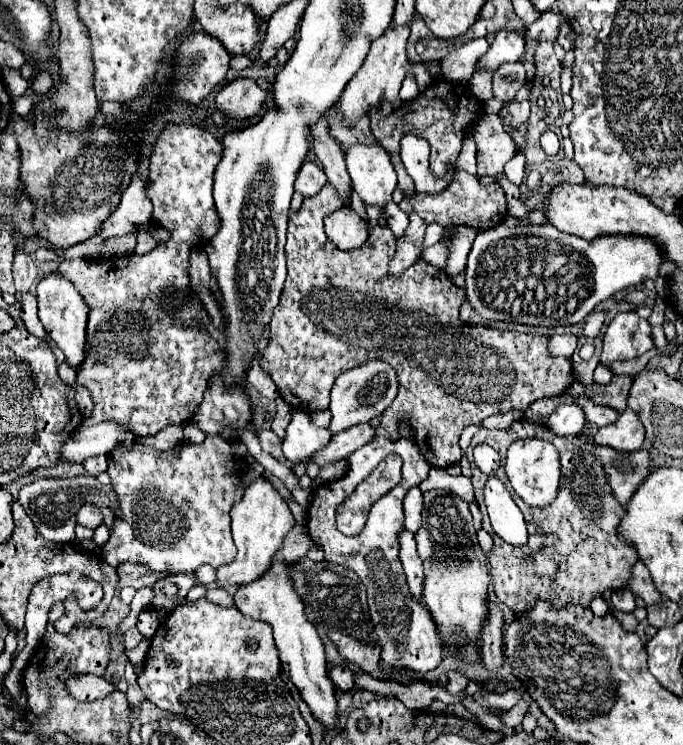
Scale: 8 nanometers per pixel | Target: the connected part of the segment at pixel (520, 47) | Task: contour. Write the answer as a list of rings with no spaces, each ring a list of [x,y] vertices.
[[[500,28],[496,32],[494,42],[490,44],[488,52],[478,58],[474,68],[494,72],[500,64],[522,60],[522,56],[524,56],[524,38],[522,38],[522,34],[518,34],[514,30],[508,30],[508,28]]]

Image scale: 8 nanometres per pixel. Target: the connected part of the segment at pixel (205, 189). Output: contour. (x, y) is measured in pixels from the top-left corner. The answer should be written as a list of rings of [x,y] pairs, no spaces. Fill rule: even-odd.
[[[168,124],[158,142],[154,144],[154,150],[152,150],[152,156],[150,156],[150,166],[148,166],[148,198],[154,206],[152,210],[152,222],[158,222],[158,226],[166,228],[170,232],[170,240],[164,242],[164,244],[158,244],[156,248],[152,248],[148,254],[144,256],[136,256],[136,254],[130,254],[126,256],[120,256],[120,258],[102,258],[100,262],[86,262],[84,258],[74,258],[74,260],[64,260],[60,266],[58,266],[58,272],[68,278],[76,288],[78,292],[84,296],[86,300],[86,306],[90,308],[90,314],[88,314],[88,350],[86,350],[86,360],[82,364],[82,368],[78,370],[78,382],[82,386],[86,386],[92,394],[92,400],[94,400],[94,412],[92,416],[88,418],[88,426],[94,426],[94,424],[100,424],[100,422],[116,422],[118,426],[124,426],[124,428],[132,428],[132,432],[140,434],[140,436],[152,436],[156,432],[160,432],[164,426],[168,424],[184,424],[186,420],[190,420],[190,416],[196,412],[196,408],[200,406],[202,398],[204,398],[204,392],[208,388],[208,380],[214,372],[222,372],[224,368],[224,362],[226,362],[226,352],[220,350],[218,342],[214,342],[214,338],[210,334],[202,334],[198,332],[196,328],[186,328],[182,324],[178,324],[172,316],[166,316],[164,312],[160,312],[154,302],[158,302],[158,296],[162,296],[166,292],[168,286],[178,286],[180,290],[186,290],[188,288],[188,266],[190,266],[190,252],[192,248],[204,247],[214,236],[214,232],[218,232],[218,212],[214,208],[214,198],[212,198],[212,174],[214,174],[214,168],[216,164],[220,162],[220,156],[222,156],[222,146],[220,142],[210,134],[206,132],[206,128],[200,128],[198,124]]]

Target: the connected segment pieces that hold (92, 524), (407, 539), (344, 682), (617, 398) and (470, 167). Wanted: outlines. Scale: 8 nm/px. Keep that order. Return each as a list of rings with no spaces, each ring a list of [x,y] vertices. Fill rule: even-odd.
[[[84,504],[78,510],[76,518],[78,518],[78,524],[82,524],[86,528],[98,528],[102,524],[102,512],[92,504]]]
[[[402,528],[402,532],[398,534],[398,544],[400,544],[400,560],[402,560],[402,566],[404,566],[406,578],[408,578],[410,592],[414,596],[418,596],[418,600],[422,602],[422,578],[424,578],[424,572],[422,572],[422,560],[418,558],[418,552],[416,552],[414,534],[410,530]]]
[[[334,666],[330,670],[330,678],[342,692],[354,690],[354,670],[350,670],[348,666]]]
[[[614,376],[614,380],[608,386],[594,384],[590,390],[590,400],[594,404],[610,406],[616,412],[624,412],[626,410],[626,398],[628,398],[632,384],[634,384],[632,376]]]
[[[466,136],[464,144],[462,144],[462,152],[458,156],[458,170],[466,170],[470,174],[476,174],[476,144],[472,136]]]

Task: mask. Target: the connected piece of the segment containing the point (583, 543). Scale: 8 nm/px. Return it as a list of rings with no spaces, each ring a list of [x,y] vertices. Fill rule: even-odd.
[[[517,420],[507,430],[480,428],[474,434],[472,444],[470,444],[472,448],[478,444],[486,444],[499,450],[502,460],[494,476],[504,482],[504,486],[508,488],[508,492],[526,518],[528,542],[518,548],[500,540],[490,528],[490,520],[488,520],[486,506],[484,506],[484,484],[489,476],[482,474],[476,468],[474,458],[472,458],[472,448],[466,450],[466,456],[472,466],[472,486],[474,486],[476,502],[480,506],[480,512],[484,514],[484,530],[494,538],[494,548],[488,552],[492,586],[500,602],[504,602],[516,614],[524,612],[530,604],[534,604],[536,598],[550,600],[556,608],[566,606],[566,604],[580,604],[586,608],[596,596],[602,596],[606,588],[612,588],[612,590],[624,588],[630,578],[630,568],[634,560],[638,560],[634,548],[616,534],[616,526],[624,516],[624,508],[610,494],[610,486],[606,484],[604,470],[592,458],[594,434],[596,434],[594,426],[590,426],[588,442],[584,440],[584,436],[552,436],[550,434],[550,440],[556,444],[560,452],[562,480],[560,480],[558,498],[548,508],[530,508],[522,500],[518,500],[504,468],[510,444],[520,438],[535,437],[534,426],[527,425],[523,420]],[[598,498],[606,498],[606,502],[600,508],[588,504],[588,502],[600,502]]]

